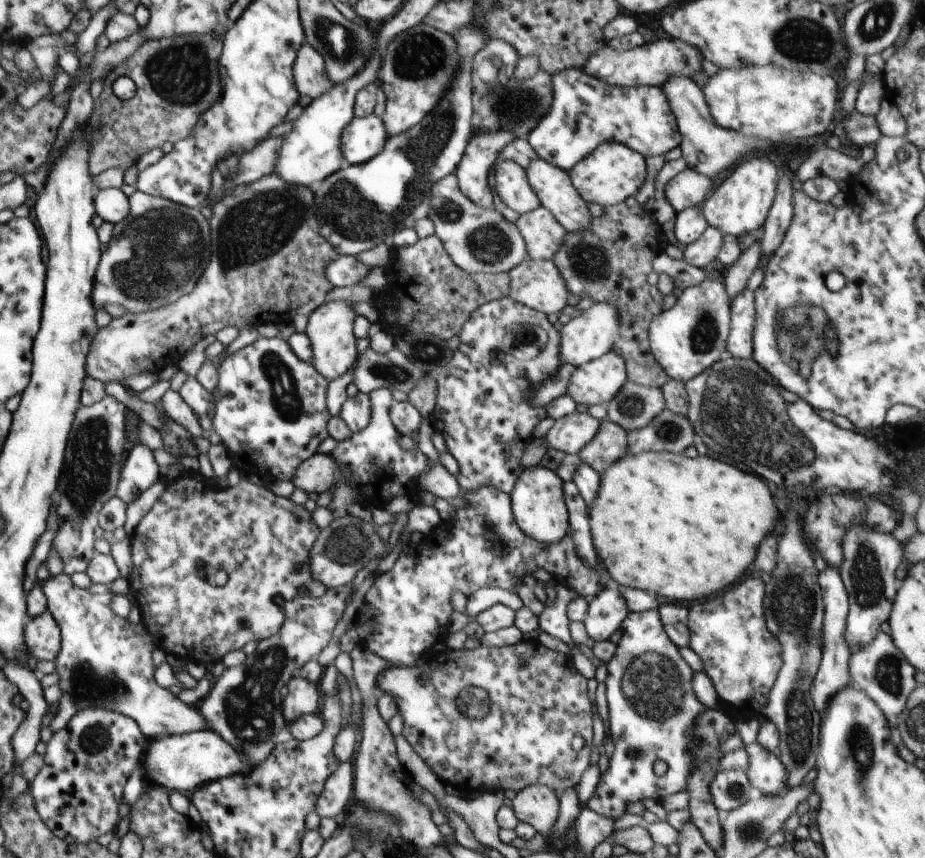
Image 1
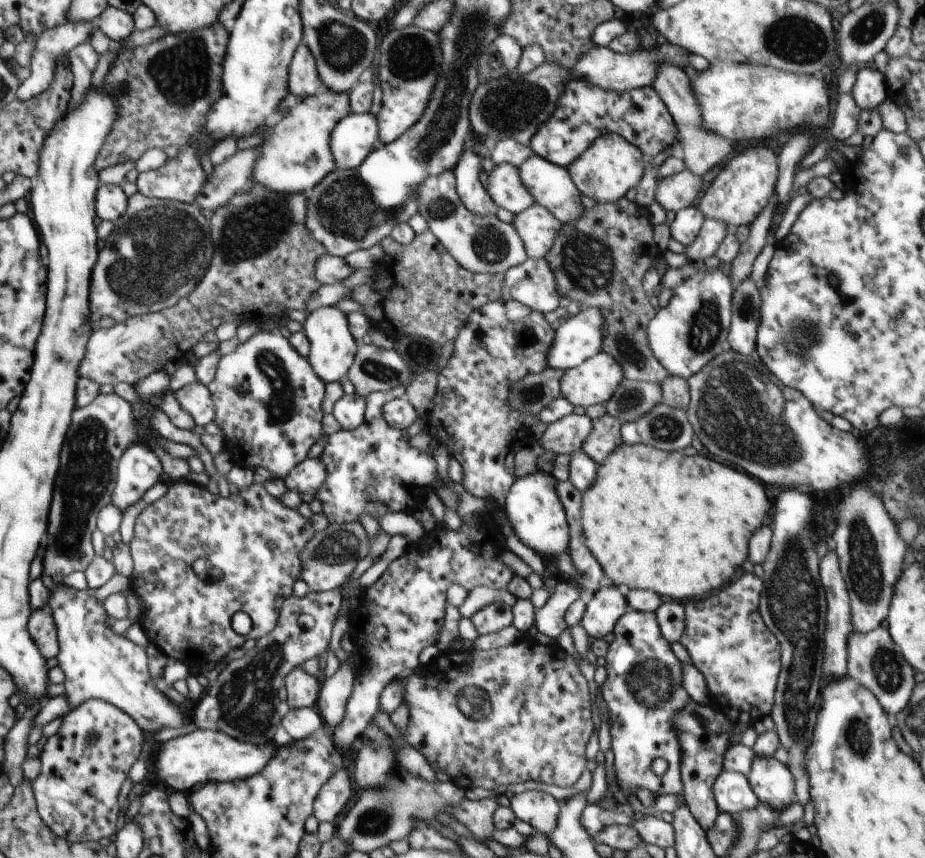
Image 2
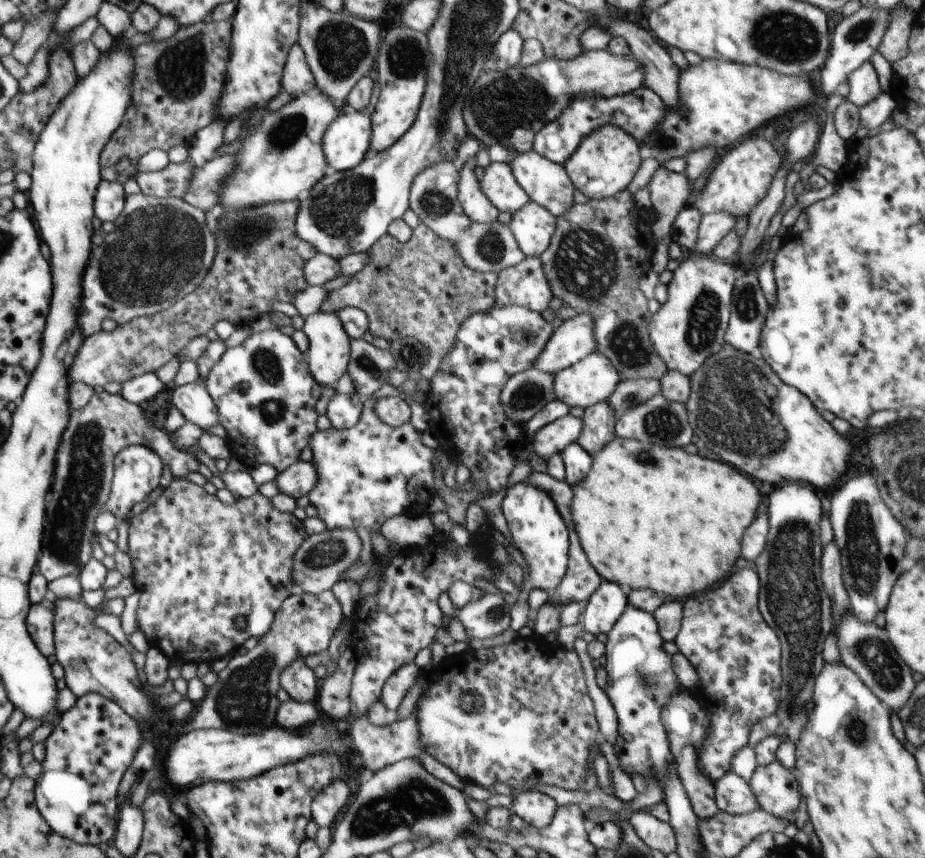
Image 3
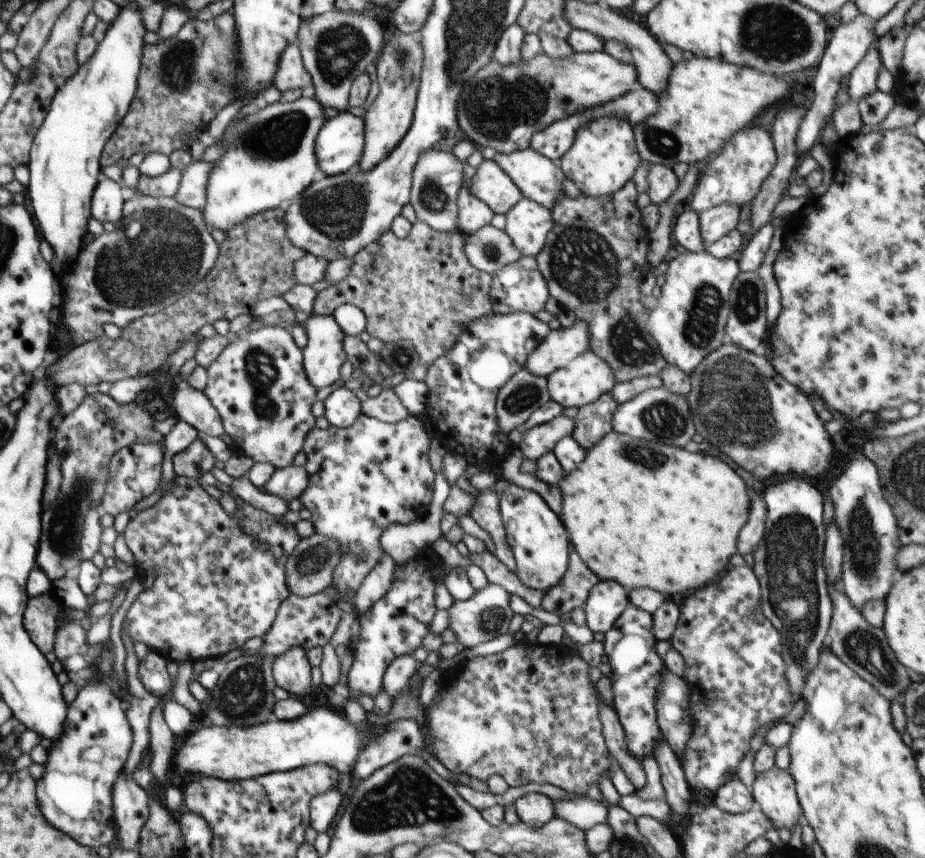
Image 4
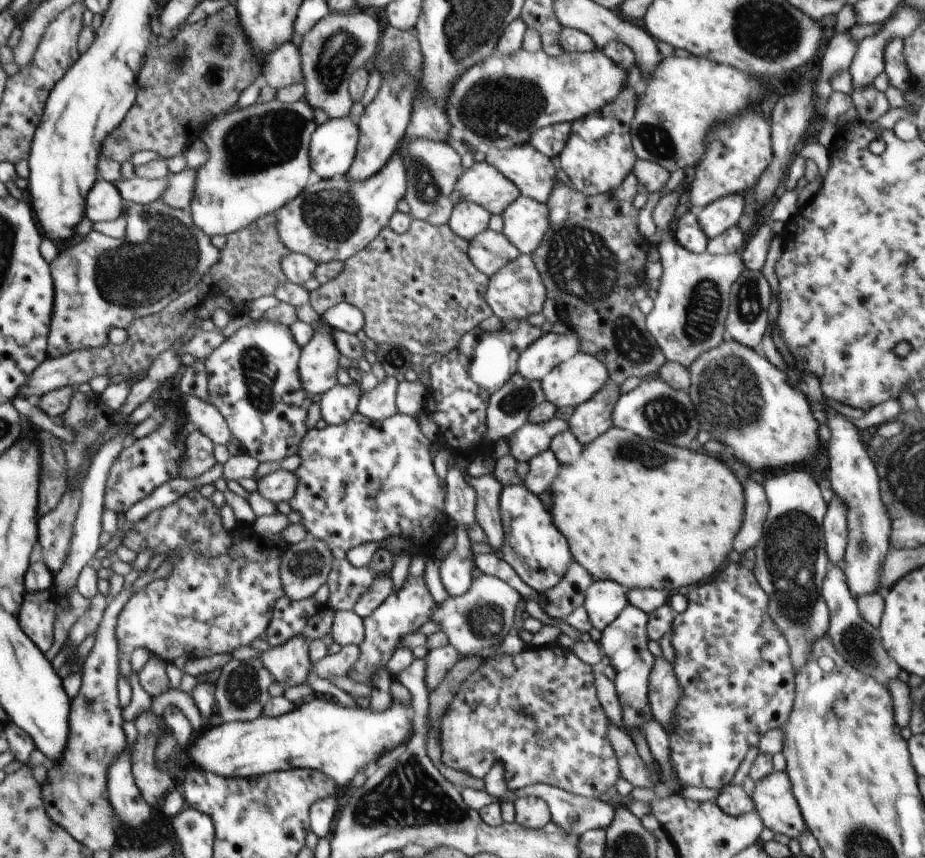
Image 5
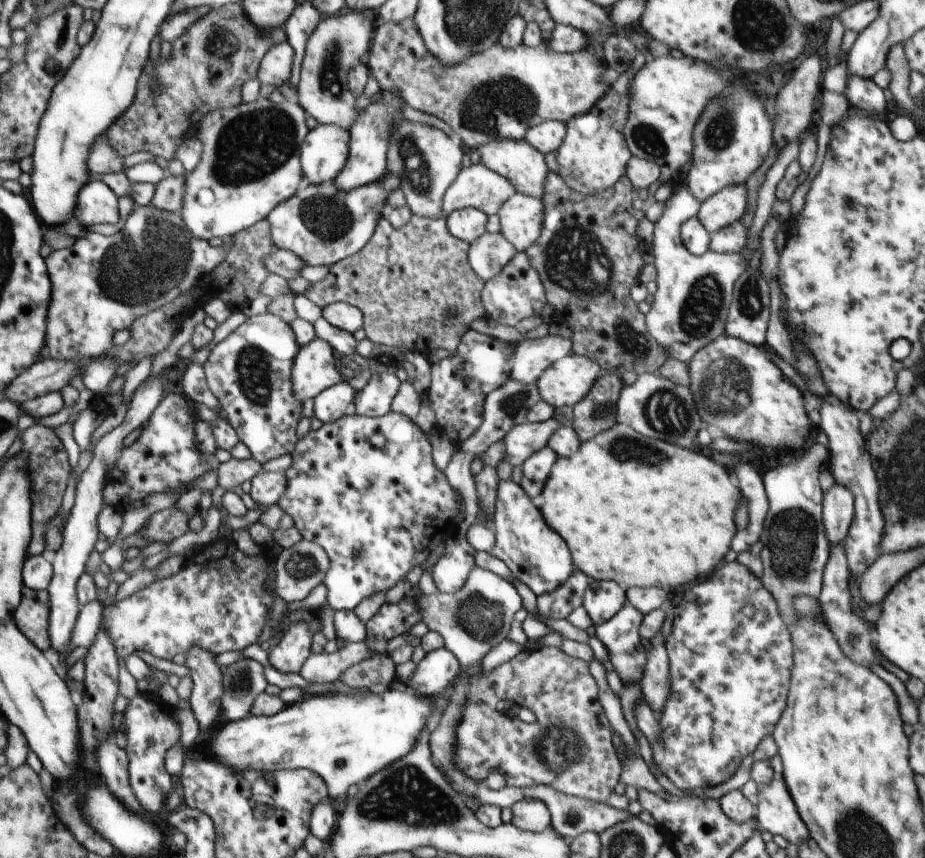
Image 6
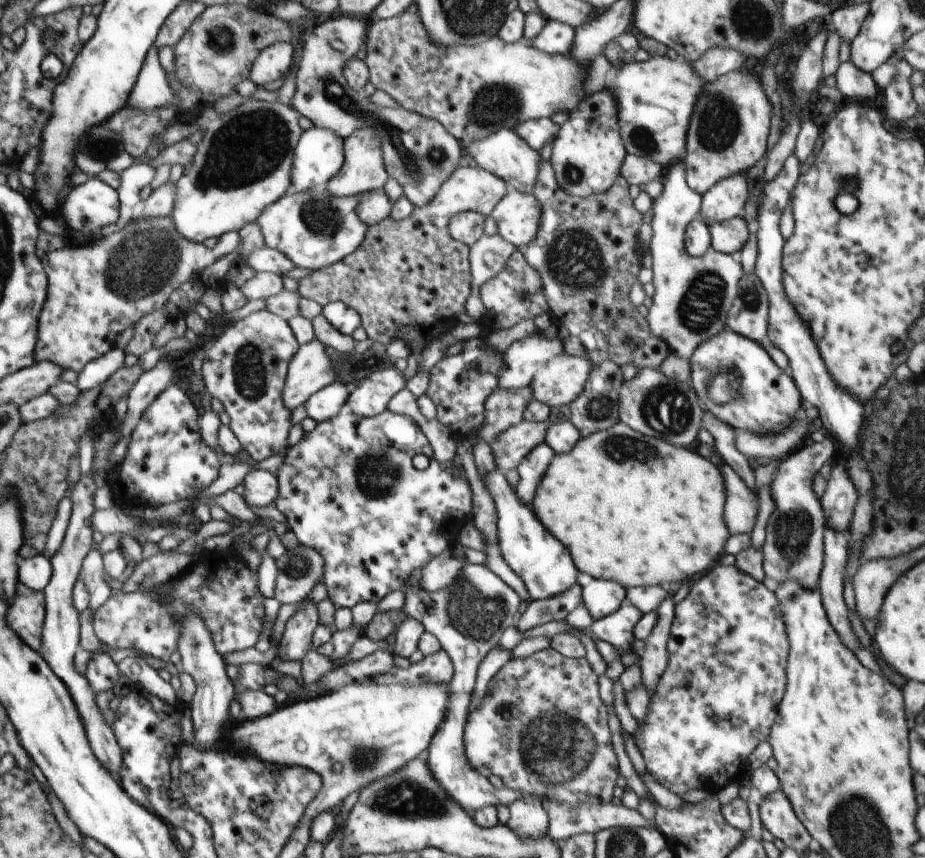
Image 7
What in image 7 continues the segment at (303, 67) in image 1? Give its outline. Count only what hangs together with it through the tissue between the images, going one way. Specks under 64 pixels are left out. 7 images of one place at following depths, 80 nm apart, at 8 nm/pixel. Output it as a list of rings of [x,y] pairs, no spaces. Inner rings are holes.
[[[277,42],[260,51],[250,69],[249,79],[259,87],[282,79],[293,63],[294,48],[290,43]]]

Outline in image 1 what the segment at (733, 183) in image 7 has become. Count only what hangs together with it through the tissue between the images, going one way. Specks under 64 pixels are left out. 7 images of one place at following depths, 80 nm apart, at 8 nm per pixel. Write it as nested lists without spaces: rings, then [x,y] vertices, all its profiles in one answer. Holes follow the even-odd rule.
[[[708,227],[703,235],[686,246],[683,250],[683,258],[688,264],[696,268],[706,268],[716,260],[723,241],[723,234],[714,227]]]

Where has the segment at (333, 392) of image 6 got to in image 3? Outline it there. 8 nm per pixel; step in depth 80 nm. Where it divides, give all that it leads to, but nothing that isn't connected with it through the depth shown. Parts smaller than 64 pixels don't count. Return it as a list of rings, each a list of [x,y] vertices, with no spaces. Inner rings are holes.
[[[357,393],[334,394],[334,398],[328,402],[326,416],[336,429],[350,429],[360,419],[363,410],[364,399]]]

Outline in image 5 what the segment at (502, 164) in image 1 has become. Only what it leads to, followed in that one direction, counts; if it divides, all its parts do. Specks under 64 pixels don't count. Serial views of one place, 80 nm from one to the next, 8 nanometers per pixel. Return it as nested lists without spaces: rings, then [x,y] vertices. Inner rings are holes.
[[[484,160],[475,162],[471,168],[460,175],[455,191],[451,194],[451,199],[454,204],[460,199],[472,201],[488,209],[492,215],[501,215],[520,195],[519,188],[511,180],[508,180],[507,176]]]

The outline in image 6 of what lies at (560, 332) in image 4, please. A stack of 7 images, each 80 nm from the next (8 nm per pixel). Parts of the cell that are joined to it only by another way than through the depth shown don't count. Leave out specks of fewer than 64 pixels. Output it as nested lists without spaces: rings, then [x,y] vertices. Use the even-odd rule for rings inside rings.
[[[546,335],[518,342],[510,359],[510,379],[536,383],[539,376],[557,360],[572,353],[573,342],[562,335]]]

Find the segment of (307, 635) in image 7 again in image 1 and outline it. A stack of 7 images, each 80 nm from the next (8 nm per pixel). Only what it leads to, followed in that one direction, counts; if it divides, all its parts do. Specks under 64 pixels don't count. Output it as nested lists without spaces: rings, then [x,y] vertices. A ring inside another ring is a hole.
[[[296,674],[287,687],[289,692],[283,699],[283,715],[287,726],[301,716],[319,714],[322,706],[322,694],[317,684]]]

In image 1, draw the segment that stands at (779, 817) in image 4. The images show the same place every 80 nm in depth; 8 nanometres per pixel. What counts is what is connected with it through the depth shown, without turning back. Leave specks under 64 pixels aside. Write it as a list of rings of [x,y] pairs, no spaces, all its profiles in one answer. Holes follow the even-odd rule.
[[[758,741],[744,746],[749,756],[747,777],[756,794],[777,795],[786,792],[787,772],[782,761]]]

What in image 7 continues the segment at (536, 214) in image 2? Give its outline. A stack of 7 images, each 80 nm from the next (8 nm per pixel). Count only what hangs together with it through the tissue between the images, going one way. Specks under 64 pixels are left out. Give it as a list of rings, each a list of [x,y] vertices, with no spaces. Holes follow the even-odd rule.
[[[516,189],[509,190],[491,212],[497,222],[497,232],[516,248],[524,247],[531,243],[539,231],[542,207],[540,201],[532,194],[523,193]]]

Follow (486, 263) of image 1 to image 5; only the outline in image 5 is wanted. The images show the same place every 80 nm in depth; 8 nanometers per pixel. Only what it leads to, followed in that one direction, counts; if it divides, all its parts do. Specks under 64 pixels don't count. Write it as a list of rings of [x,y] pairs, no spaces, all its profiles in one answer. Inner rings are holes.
[[[405,136],[396,153],[403,154],[403,161],[407,168],[407,195],[405,199],[411,208],[411,216],[436,226],[446,225],[455,205],[451,194],[455,191],[460,175],[466,171],[466,168],[461,164],[461,156],[454,151],[448,142],[418,139],[408,143]],[[488,228],[469,241],[467,256],[480,272],[491,277],[520,255],[506,235]]]

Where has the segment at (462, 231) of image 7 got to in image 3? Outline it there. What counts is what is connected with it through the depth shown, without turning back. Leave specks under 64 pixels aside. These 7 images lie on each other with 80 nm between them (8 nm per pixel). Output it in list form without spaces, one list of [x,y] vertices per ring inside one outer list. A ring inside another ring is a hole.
[[[470,158],[466,164],[460,165],[460,180],[458,180],[458,201],[468,216],[471,224],[488,224],[498,219],[499,212],[490,204],[490,200],[482,194],[480,184],[474,175],[475,158]]]

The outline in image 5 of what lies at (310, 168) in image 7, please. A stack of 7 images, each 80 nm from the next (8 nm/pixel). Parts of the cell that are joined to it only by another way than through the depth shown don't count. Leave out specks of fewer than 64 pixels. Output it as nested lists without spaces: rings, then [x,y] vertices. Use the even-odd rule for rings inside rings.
[[[351,116],[328,119],[312,133],[309,159],[321,179],[344,176],[357,153],[359,128]]]

